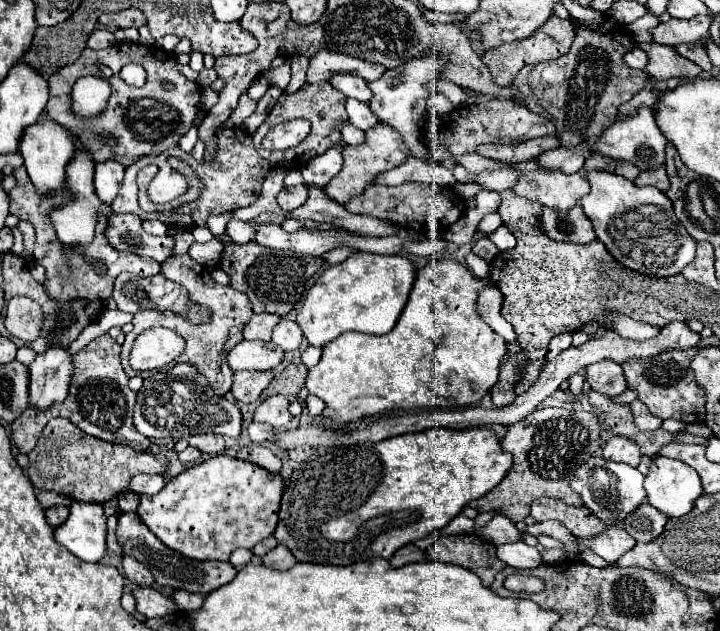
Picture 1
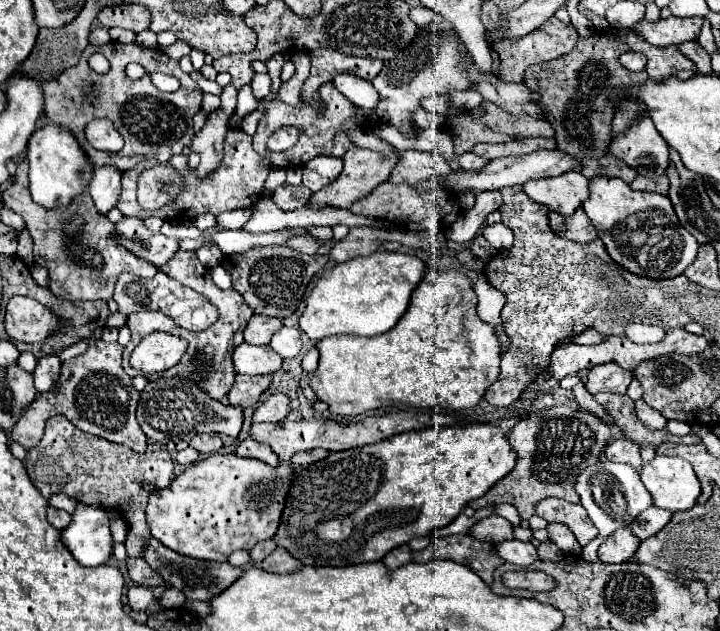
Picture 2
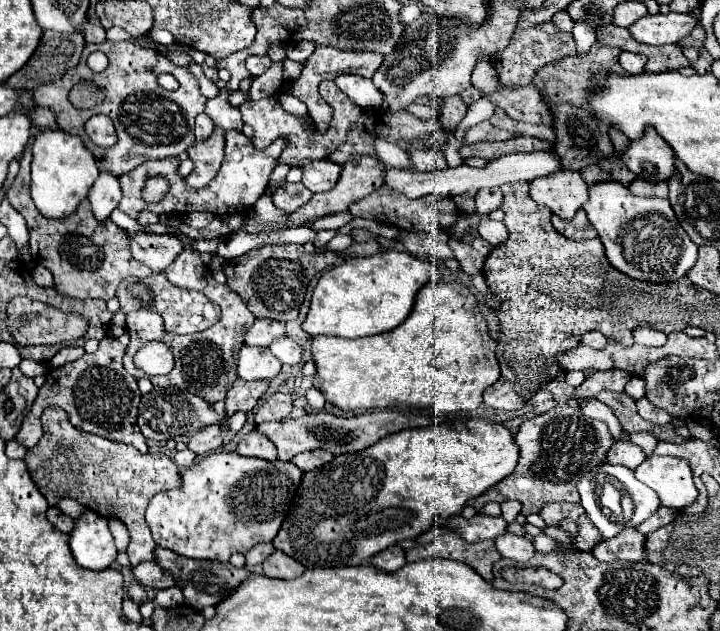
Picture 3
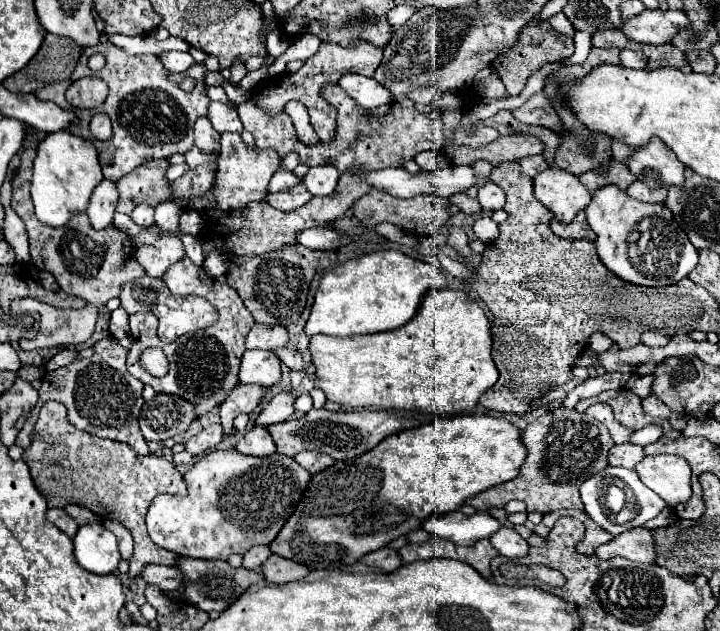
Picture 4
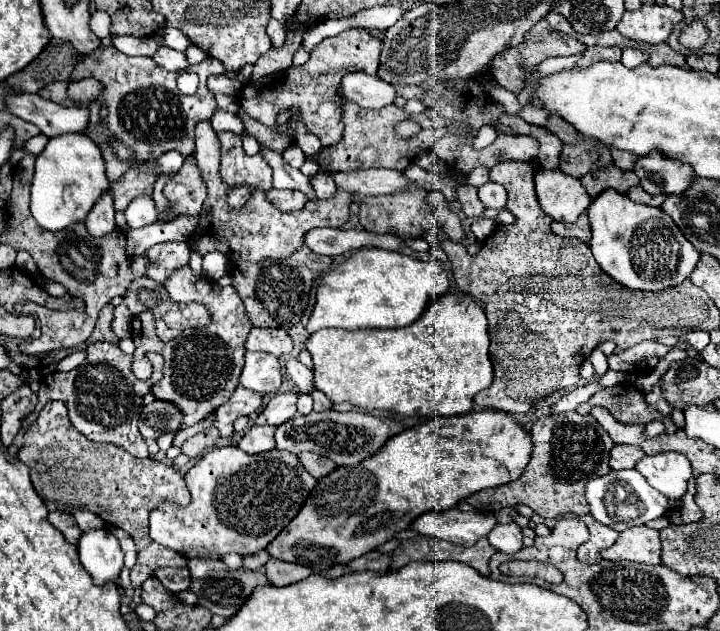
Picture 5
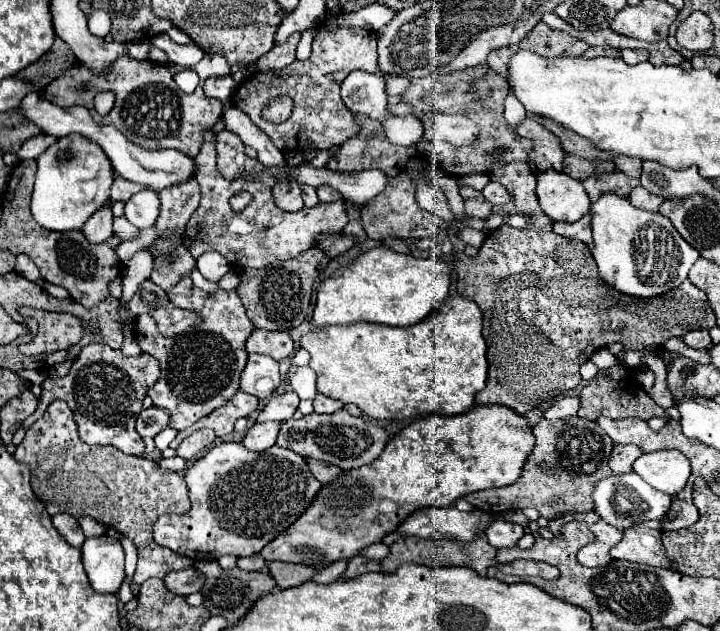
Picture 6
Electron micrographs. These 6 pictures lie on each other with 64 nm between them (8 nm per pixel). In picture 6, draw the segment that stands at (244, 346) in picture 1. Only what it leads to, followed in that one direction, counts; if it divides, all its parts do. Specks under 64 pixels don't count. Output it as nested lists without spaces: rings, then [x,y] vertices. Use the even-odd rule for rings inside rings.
[[[250,354],[248,364],[240,376],[240,390],[256,398],[270,398],[280,386],[278,362],[270,356]]]

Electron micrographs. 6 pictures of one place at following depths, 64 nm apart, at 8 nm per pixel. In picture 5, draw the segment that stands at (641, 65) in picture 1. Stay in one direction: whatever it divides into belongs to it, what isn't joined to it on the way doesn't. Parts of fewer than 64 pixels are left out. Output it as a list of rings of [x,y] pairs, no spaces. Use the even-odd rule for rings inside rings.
[[[624,48],[624,50],[622,50],[622,64],[624,64],[626,68],[636,68],[636,66],[640,66],[640,64],[644,64],[644,62],[648,62],[646,52],[634,50],[634,48]]]

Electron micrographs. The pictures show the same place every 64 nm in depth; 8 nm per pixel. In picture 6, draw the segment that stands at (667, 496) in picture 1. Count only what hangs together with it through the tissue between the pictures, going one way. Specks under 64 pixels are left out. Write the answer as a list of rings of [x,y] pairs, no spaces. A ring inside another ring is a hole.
[[[658,450],[642,454],[632,468],[652,488],[670,496],[676,496],[686,486],[690,476],[690,462],[680,450]]]

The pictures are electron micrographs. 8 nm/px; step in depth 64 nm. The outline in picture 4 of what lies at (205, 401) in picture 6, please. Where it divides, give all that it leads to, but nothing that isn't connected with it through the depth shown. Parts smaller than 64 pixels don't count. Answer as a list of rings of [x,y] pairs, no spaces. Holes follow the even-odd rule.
[[[188,256],[182,258],[180,262],[176,262],[174,266],[170,266],[162,278],[172,294],[177,297],[194,294],[194,296],[206,298],[218,310],[220,318],[216,324],[208,326],[206,330],[198,330],[194,334],[180,336],[170,344],[164,344],[156,336],[156,316],[154,314],[142,314],[142,312],[132,314],[130,316],[132,350],[128,354],[128,372],[144,384],[150,384],[154,388],[154,392],[158,392],[158,394],[172,394],[172,396],[184,398],[188,402],[190,400],[196,402],[196,414],[198,414],[198,418],[202,418],[212,408],[220,406],[228,398],[228,394],[236,388],[240,358],[246,350],[244,338],[252,330],[254,318],[246,310],[246,306],[242,304],[242,300],[234,288],[210,278],[202,268],[194,266]],[[146,348],[162,348],[162,352],[168,356],[170,368],[168,368],[166,376],[155,378],[140,366],[140,356]]]

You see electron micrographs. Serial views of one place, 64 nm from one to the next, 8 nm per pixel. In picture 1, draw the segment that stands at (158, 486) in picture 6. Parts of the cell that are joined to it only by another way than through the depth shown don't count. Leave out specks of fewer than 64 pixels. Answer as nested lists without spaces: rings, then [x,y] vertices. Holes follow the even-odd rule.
[[[54,418],[46,424],[36,448],[28,454],[28,460],[30,460],[30,464],[26,468],[26,474],[38,490],[54,490],[54,492],[64,494],[68,498],[74,498],[78,502],[94,502],[94,504],[104,504],[104,502],[112,500],[114,496],[128,492],[130,480],[136,474],[166,474],[166,470],[168,470],[168,460],[164,454],[136,452],[130,446],[110,444],[106,440],[84,434],[74,424],[70,424],[70,420],[66,420],[66,418]]]

